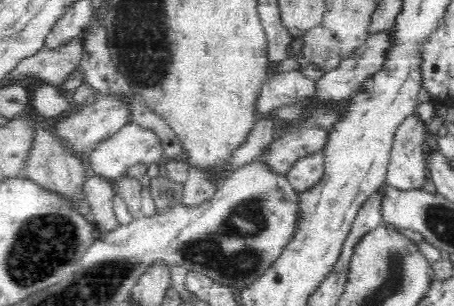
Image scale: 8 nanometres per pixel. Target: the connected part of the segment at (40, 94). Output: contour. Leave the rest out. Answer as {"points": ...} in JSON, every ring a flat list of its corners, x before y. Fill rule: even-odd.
{"points":[[41,82,39,83,39,85,33,87,30,92,30,108,39,118,57,117,69,109,70,99,68,97,63,96,63,94,59,92,59,88,57,88,57,86,53,86,46,82]]}

